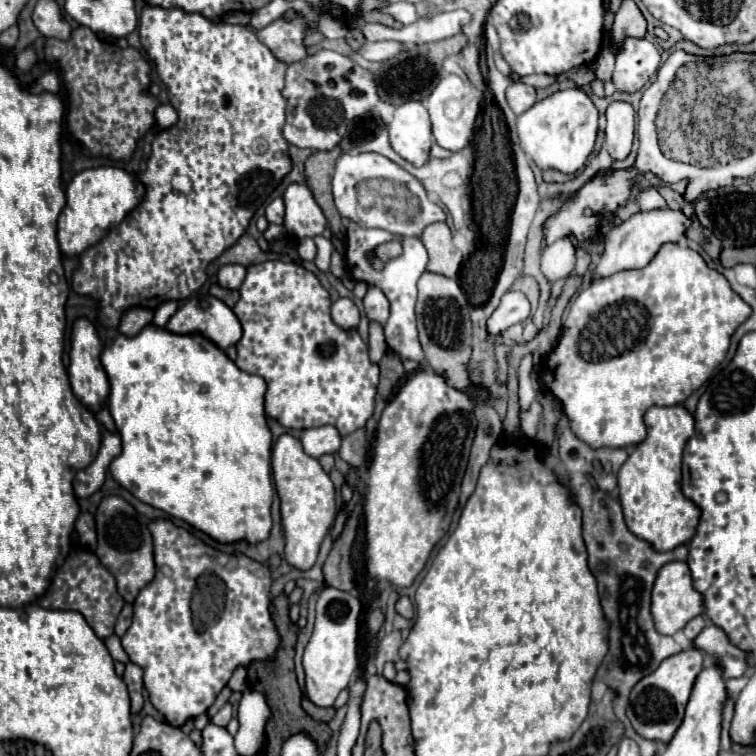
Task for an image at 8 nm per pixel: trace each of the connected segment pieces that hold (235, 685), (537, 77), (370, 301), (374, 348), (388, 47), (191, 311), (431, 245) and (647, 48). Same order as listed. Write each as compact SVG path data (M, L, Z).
M244 666L236 668L236 672L232 674L228 686L230 686L232 690L238 690L238 692L244 692L244 690L246 690L246 668L244 668Z
M534 74L528 76L521 76L520 81L535 88L544 88L555 83L556 77L545 74Z
M376 286L368 288L368 294L364 296L364 308L366 308L366 316L370 320L386 324L388 314L390 314L390 302L380 288L376 288Z
M370 322L368 330L370 330L370 340L368 340L370 360L372 360L372 362L378 362L378 360L384 356L384 352L386 352L384 332L382 332L382 326L376 324L376 322Z
M366 42L366 44L362 44L362 48L358 52L362 54L362 58L366 58L370 62L382 62L382 60L394 58L402 50L404 50L404 44L400 44L400 42Z
M210 294L188 298L170 318L166 328L176 334L200 332L222 350L234 346L242 336L242 326L236 314Z
M436 222L430 224L422 238L420 238L428 250L430 262L428 262L428 270L442 274L446 278L456 278L458 270L464 262L462 252L452 244L452 232L448 228L448 224L444 222Z
M628 38L624 50L616 58L612 82L618 92L638 92L658 70L660 54L646 38Z

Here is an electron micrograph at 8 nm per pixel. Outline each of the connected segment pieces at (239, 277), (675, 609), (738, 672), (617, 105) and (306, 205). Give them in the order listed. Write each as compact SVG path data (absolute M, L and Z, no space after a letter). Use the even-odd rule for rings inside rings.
M228 264L218 270L218 284L236 290L244 282L244 276L246 276L246 268L242 264Z
M686 562L664 564L664 568L660 568L660 572L656 574L654 588L652 588L652 604L650 604L650 612L654 618L656 630L660 634L674 634L674 632L682 630L686 626L686 622L690 622L694 616L702 614L702 608L704 608L702 596L692 586Z
M714 624L706 626L696 636L692 646L698 650L704 650L708 658L712 660L712 664L722 670L724 678L740 678L748 668L746 658L744 658L746 654L738 650L736 646L732 646L728 636Z
M612 102L606 110L604 146L612 160L626 160L634 140L634 110L628 102Z
M290 184L284 194L286 220L284 228L296 238L320 236L328 224L320 206L306 184Z

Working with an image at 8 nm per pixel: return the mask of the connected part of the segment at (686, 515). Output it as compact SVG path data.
M652 406L644 416L644 424L648 428L646 440L640 442L632 450L632 454L628 456L628 460L622 464L622 468L618 472L620 504L622 504L624 520L630 528L630 532L634 536L638 536L640 540L650 542L652 548L656 548L656 552L666 552L666 550L672 550L676 546L690 542L690 538L696 532L698 520L700 520L698 506L682 494L682 470L680 470L682 450L684 450L684 444L688 442L688 438L694 436L695 421L693 415L684 406Z

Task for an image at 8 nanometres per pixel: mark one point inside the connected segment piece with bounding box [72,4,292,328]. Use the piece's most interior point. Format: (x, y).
(226, 86)

